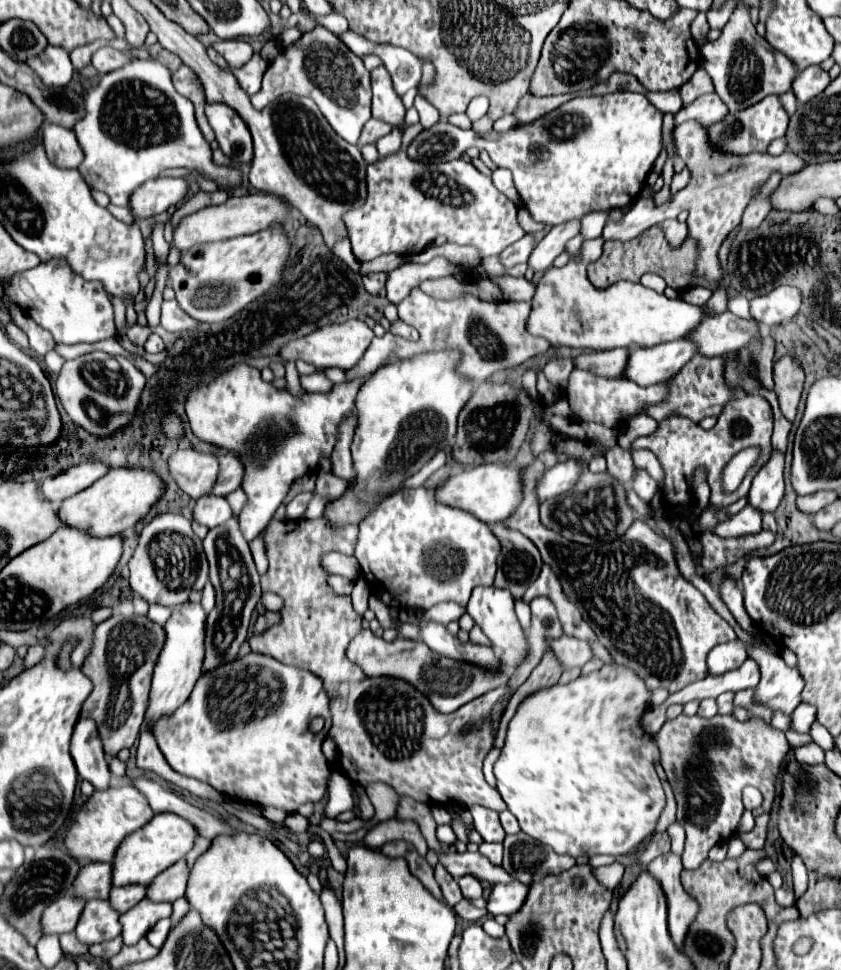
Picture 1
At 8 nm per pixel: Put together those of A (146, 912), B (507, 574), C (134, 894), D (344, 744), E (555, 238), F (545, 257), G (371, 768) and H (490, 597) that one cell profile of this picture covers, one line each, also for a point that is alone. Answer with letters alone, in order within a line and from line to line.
A
B
C
D G
E F
H

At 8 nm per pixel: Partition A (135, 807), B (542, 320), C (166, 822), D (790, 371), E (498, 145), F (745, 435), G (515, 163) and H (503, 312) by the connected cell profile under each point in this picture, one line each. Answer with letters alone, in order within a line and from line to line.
A
B
C
D
E G
F
H

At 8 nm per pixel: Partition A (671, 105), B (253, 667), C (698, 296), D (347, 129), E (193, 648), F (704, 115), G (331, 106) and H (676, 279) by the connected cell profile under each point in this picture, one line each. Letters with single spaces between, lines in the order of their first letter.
A
B
C
D G
E
F
H

